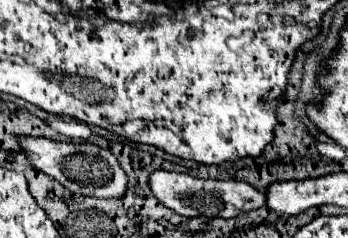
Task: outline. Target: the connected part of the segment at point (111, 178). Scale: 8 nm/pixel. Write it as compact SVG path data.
M23 138L21 148L37 170L53 176L75 194L95 196L95 198L115 198L115 200L125 196L127 174L123 172L119 160L107 148L99 148L95 144L53 142L47 138Z

